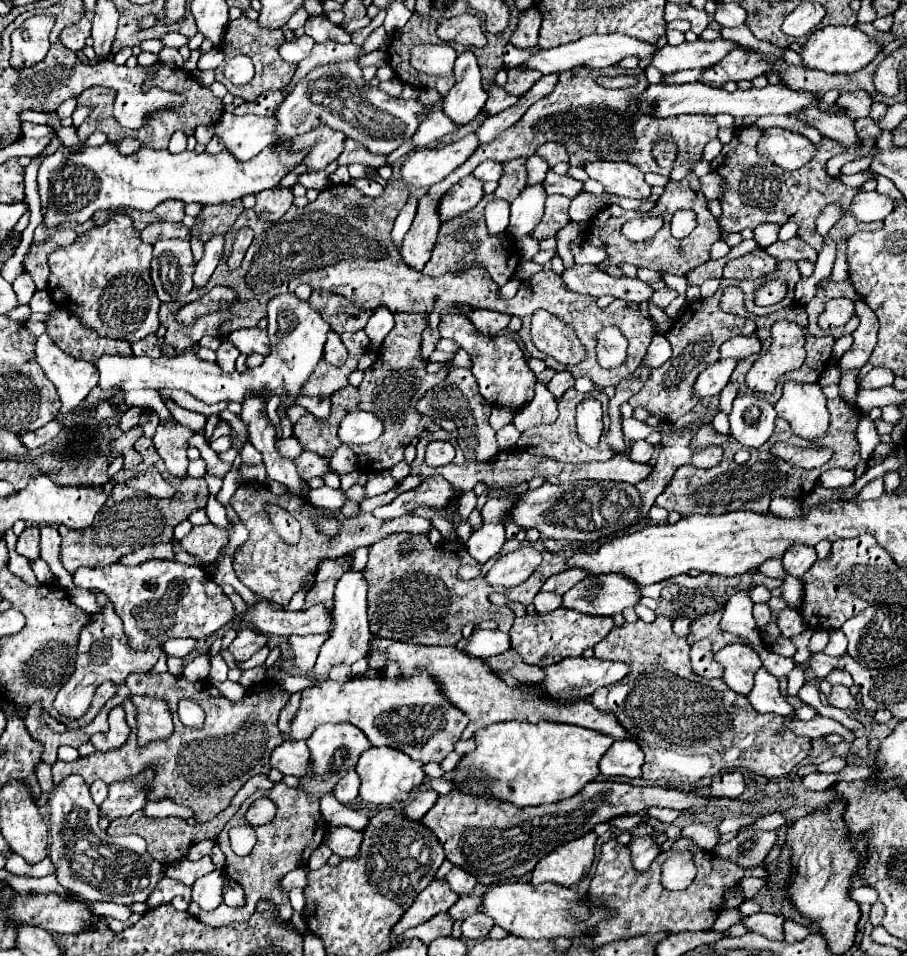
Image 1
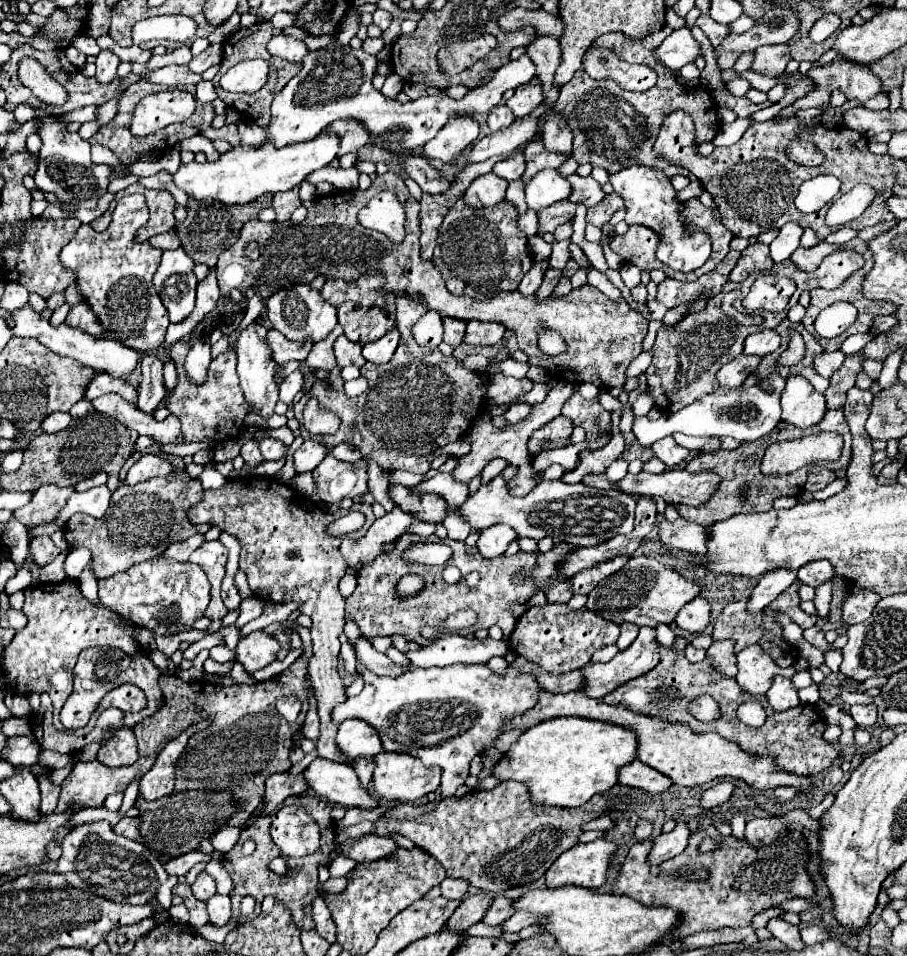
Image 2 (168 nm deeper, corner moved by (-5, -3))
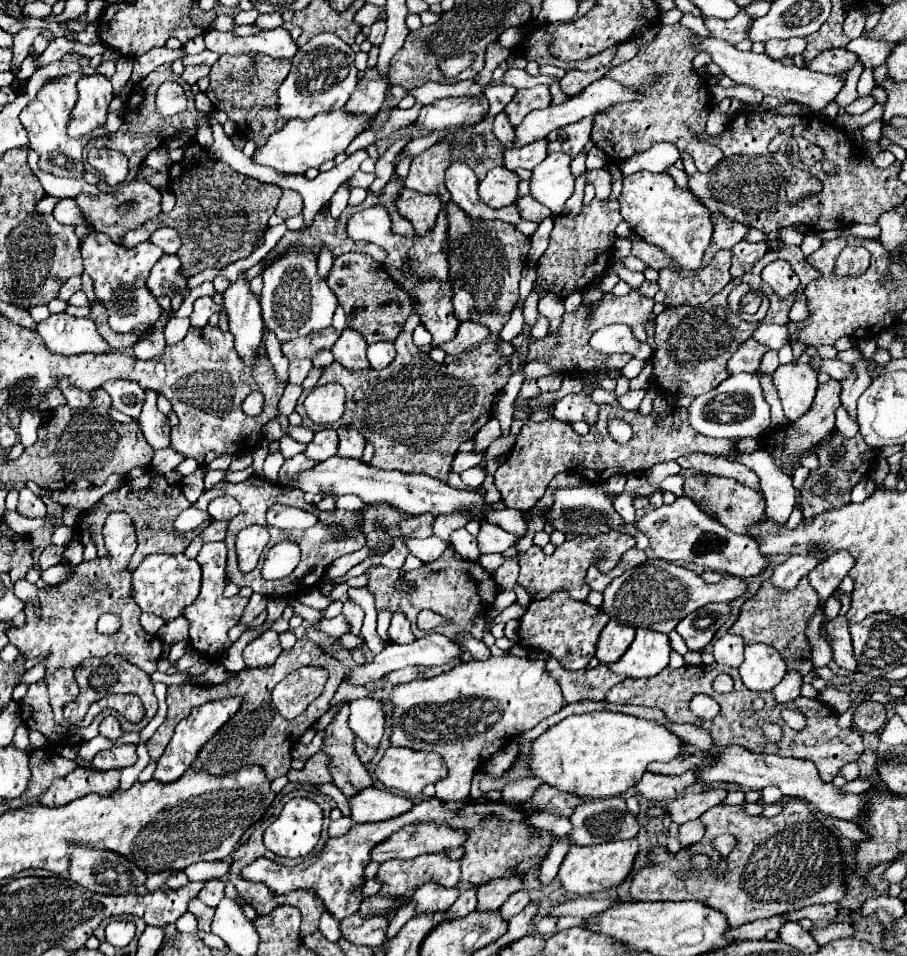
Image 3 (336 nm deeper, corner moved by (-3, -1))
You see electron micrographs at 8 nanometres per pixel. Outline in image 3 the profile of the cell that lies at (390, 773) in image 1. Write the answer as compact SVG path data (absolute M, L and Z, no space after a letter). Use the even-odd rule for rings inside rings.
M391 746L385 756L381 758L381 762L375 768L375 776L379 778L379 782L385 786L385 790L397 790L395 794L403 794L403 796L417 796L427 784L435 784L439 780L443 780L447 776L447 768L441 760L441 756L437 756L435 752L417 752L411 748L395 748Z

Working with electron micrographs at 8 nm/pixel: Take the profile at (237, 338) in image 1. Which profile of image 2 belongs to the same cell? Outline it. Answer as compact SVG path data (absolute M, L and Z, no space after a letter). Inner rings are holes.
M275 330L267 332L267 344L271 346L273 360L277 364L283 364L289 360L305 360L311 350L311 342L291 342Z

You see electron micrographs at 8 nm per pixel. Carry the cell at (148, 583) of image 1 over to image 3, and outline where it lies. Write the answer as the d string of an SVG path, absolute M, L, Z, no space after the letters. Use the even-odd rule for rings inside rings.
M147 556L141 566L133 572L133 598L143 612L161 616L165 622L175 620L183 614L183 608L189 606L201 586L201 568L197 560L187 556Z

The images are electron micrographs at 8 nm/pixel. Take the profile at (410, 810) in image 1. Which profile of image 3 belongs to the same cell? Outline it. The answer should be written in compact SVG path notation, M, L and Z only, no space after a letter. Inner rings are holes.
M342 817L337 821L333 821L328 828L329 837L339 837L347 834L352 826L352 820L349 817Z

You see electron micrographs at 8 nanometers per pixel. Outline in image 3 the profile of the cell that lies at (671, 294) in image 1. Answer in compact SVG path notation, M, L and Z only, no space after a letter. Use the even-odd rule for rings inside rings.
M721 250L713 256L713 260L701 268L697 274L681 276L673 268L661 268L659 270L659 288L667 294L665 306L669 304L705 304L711 300L713 294L721 292L729 282L731 266L731 252Z

